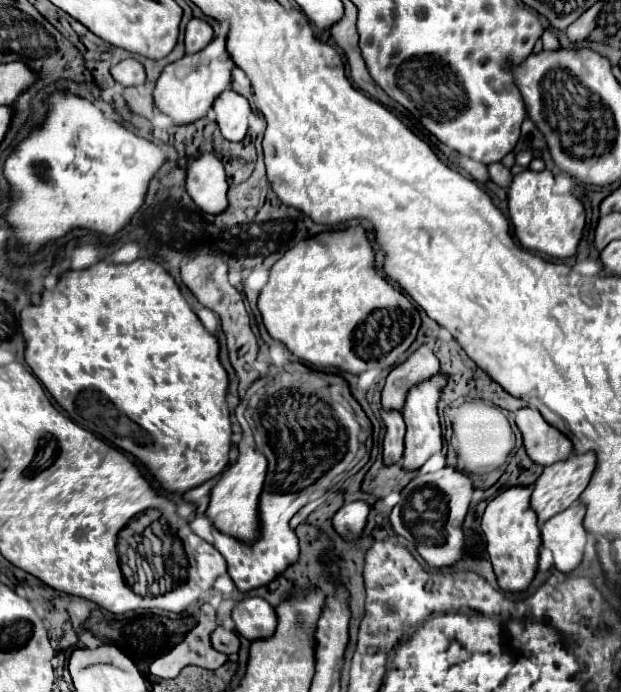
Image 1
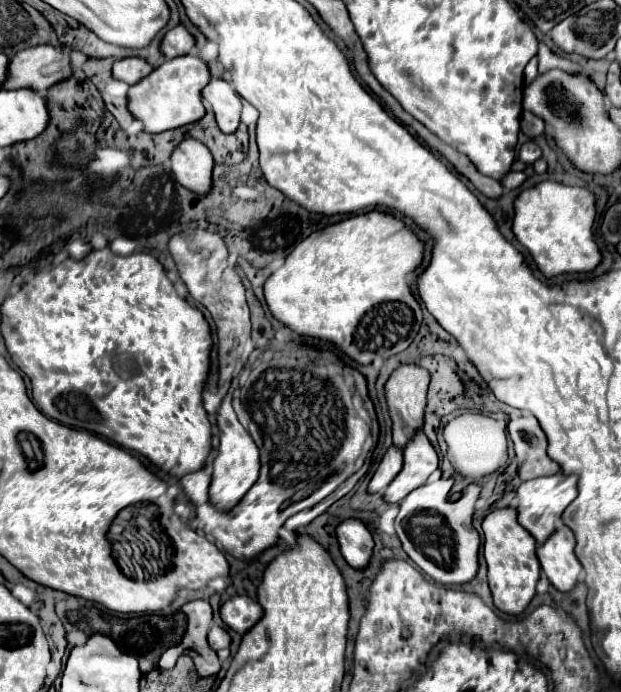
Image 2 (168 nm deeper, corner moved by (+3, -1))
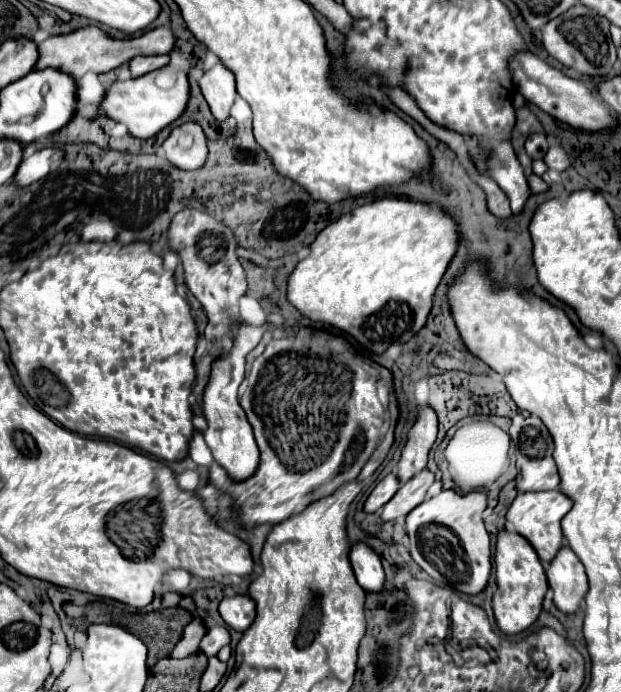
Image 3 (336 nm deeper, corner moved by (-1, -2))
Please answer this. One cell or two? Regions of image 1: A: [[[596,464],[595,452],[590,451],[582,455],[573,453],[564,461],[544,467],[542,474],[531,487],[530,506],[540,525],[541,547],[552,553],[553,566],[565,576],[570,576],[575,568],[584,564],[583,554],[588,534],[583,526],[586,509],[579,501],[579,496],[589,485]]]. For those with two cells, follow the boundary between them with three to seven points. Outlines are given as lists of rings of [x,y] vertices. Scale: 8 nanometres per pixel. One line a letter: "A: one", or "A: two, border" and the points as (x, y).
A: two, border (578, 501), (574, 501), (540, 525)

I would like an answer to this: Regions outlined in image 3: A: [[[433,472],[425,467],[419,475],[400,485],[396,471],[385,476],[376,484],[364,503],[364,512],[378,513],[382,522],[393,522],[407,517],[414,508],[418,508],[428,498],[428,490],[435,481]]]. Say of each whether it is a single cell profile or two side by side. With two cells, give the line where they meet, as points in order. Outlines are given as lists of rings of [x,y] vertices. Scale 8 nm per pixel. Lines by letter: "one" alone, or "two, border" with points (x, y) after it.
A: two, border (400, 485), (382, 506), (379, 513)

